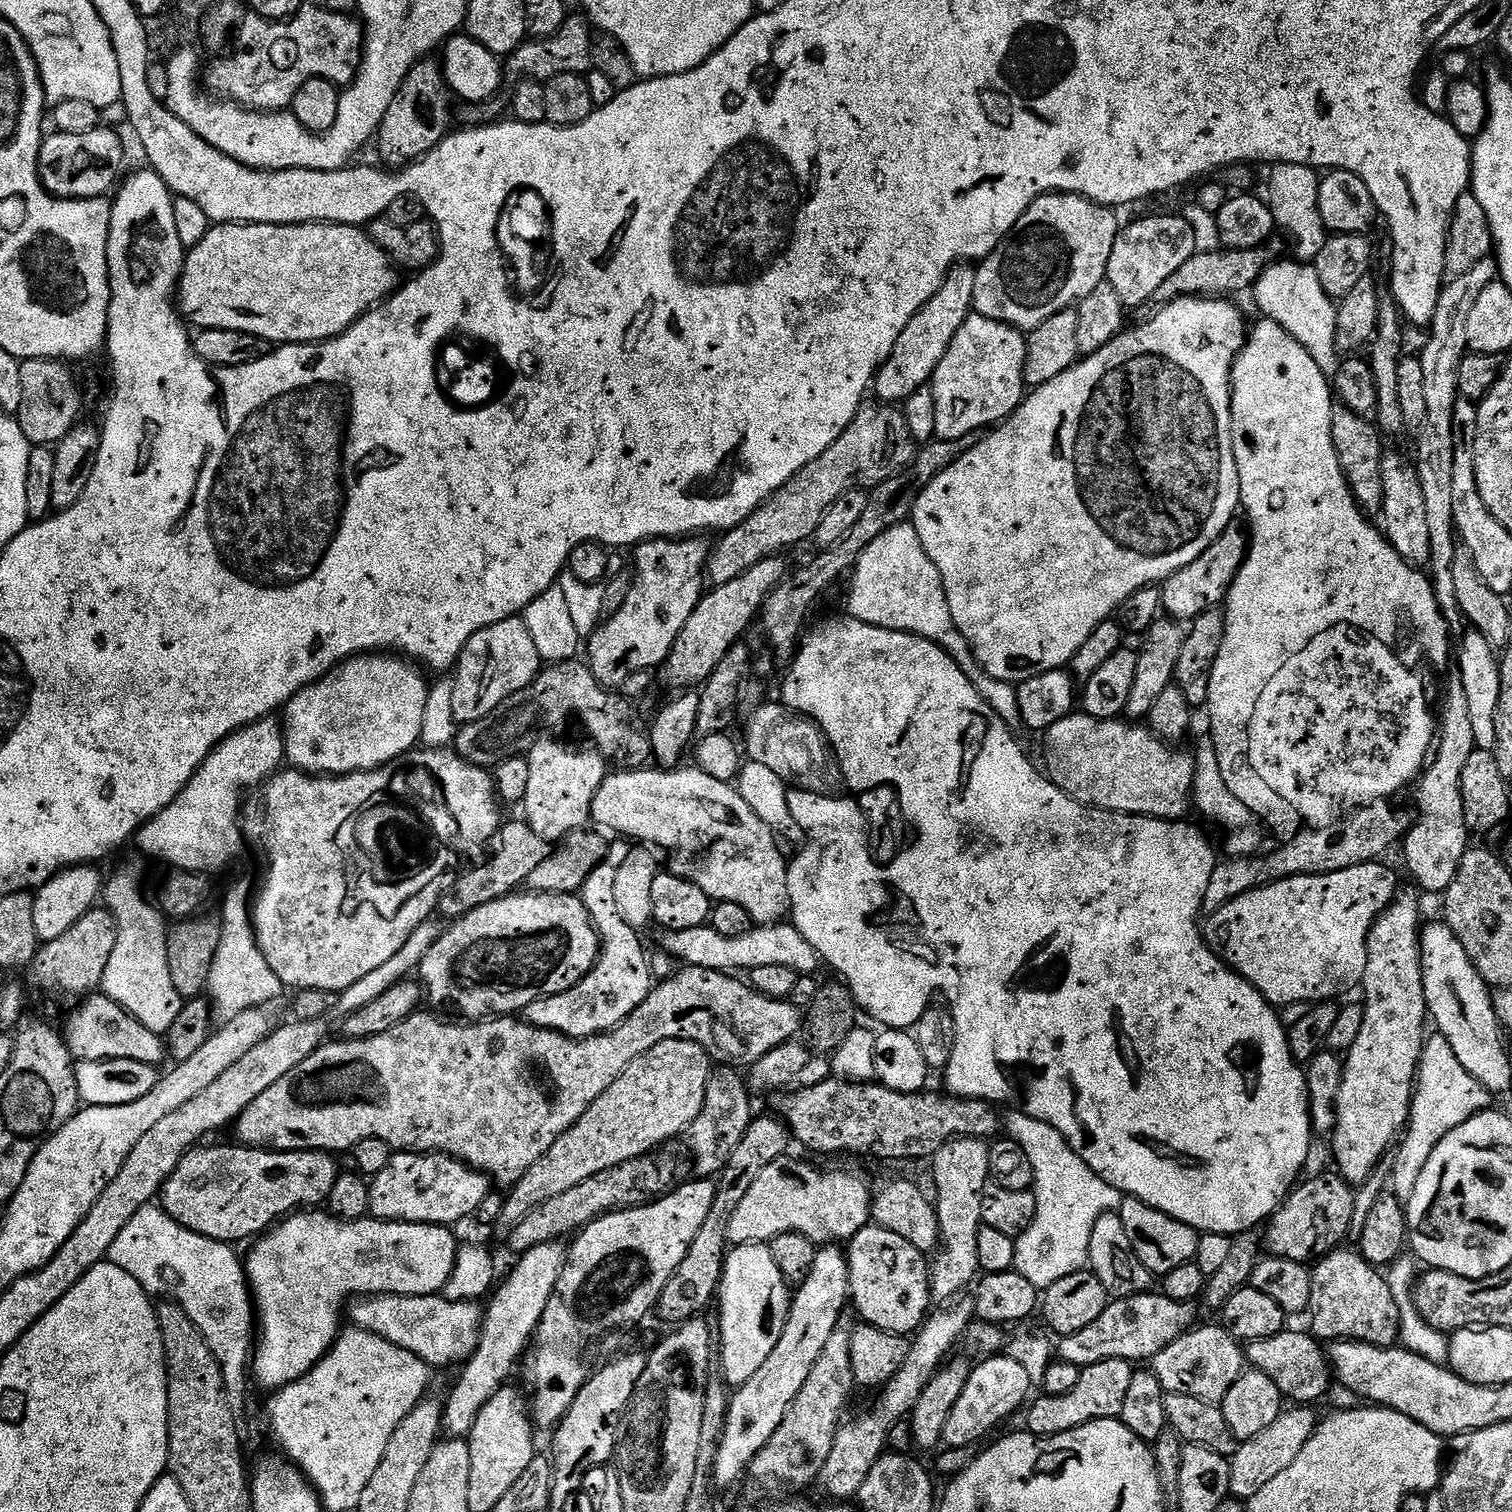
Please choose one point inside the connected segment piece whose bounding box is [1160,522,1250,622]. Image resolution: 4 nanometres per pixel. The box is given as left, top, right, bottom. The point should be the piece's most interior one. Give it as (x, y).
(1203, 584)

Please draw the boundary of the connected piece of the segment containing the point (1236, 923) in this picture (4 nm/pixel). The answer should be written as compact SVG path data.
M1382 863L1350 866L1349 869L1320 875L1287 876L1284 880L1250 889L1207 917L1204 938L1229 968L1247 978L1273 1006L1340 998L1336 996L1363 981L1372 924L1396 898L1396 876Z

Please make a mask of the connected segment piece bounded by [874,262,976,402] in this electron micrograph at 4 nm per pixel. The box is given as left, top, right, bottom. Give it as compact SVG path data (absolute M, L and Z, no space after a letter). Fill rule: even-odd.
M957 262L946 274L942 286L938 286L938 294L910 318L910 326L898 334L898 342L894 342L894 350L890 358L880 365L880 371L874 377L874 392L881 401L903 402L914 394L914 390L925 387L931 381L938 362L942 362L942 354L950 350L950 342L954 342L954 334L962 330L966 318L973 315L974 278L976 268L968 262Z

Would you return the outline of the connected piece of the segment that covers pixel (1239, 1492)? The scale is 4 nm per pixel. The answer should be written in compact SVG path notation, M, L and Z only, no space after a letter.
M1308 1406L1289 1407L1281 1411L1280 1416L1274 1418L1274 1423L1262 1430L1262 1434L1254 1434L1254 1438L1243 1441L1237 1447L1230 1457L1230 1493L1235 1499L1241 1502L1252 1500L1266 1482L1278 1478L1278 1474L1282 1474L1282 1470L1286 1470L1286 1466L1302 1454L1302 1446L1306 1446L1318 1423L1318 1416L1312 1411Z

